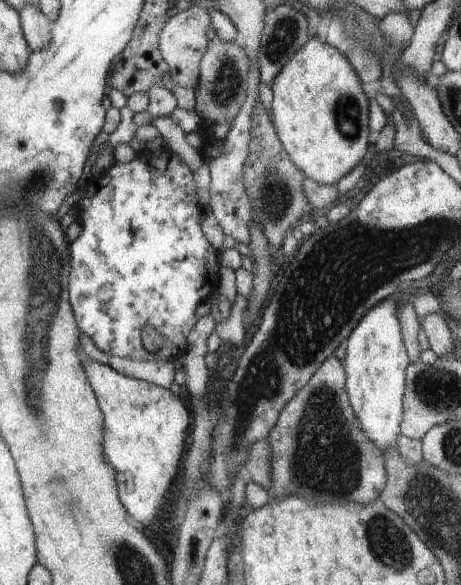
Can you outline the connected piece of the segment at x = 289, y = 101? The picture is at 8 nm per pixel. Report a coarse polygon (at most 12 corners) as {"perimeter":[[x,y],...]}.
{"perimeter":[[322,34],[275,76],[293,164],[335,186],[369,146],[369,100]]}

